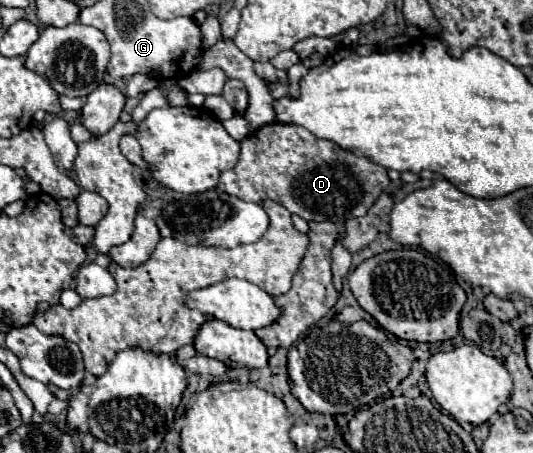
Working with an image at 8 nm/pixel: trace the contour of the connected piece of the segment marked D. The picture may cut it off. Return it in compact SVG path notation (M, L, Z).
M273 122L261 126L241 142L239 160L235 168L221 172L217 190L245 202L271 198L307 222L329 220L343 226L351 218L365 216L389 182L387 170L369 158L355 156L331 140L317 140L303 126Z

